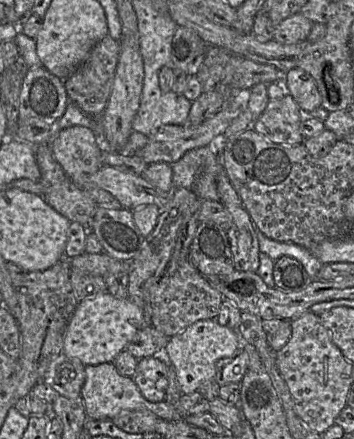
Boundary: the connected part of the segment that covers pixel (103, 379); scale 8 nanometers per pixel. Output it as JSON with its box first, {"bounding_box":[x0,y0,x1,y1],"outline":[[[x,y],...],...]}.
{"bounding_box":[81,363,184,421],"outline":[[[113,363],[85,366],[85,382],[81,389],[87,419],[111,420],[123,411],[149,410],[158,418],[165,421],[184,420],[171,405],[164,401],[149,402],[140,393],[131,377],[124,377],[118,373]]]}

